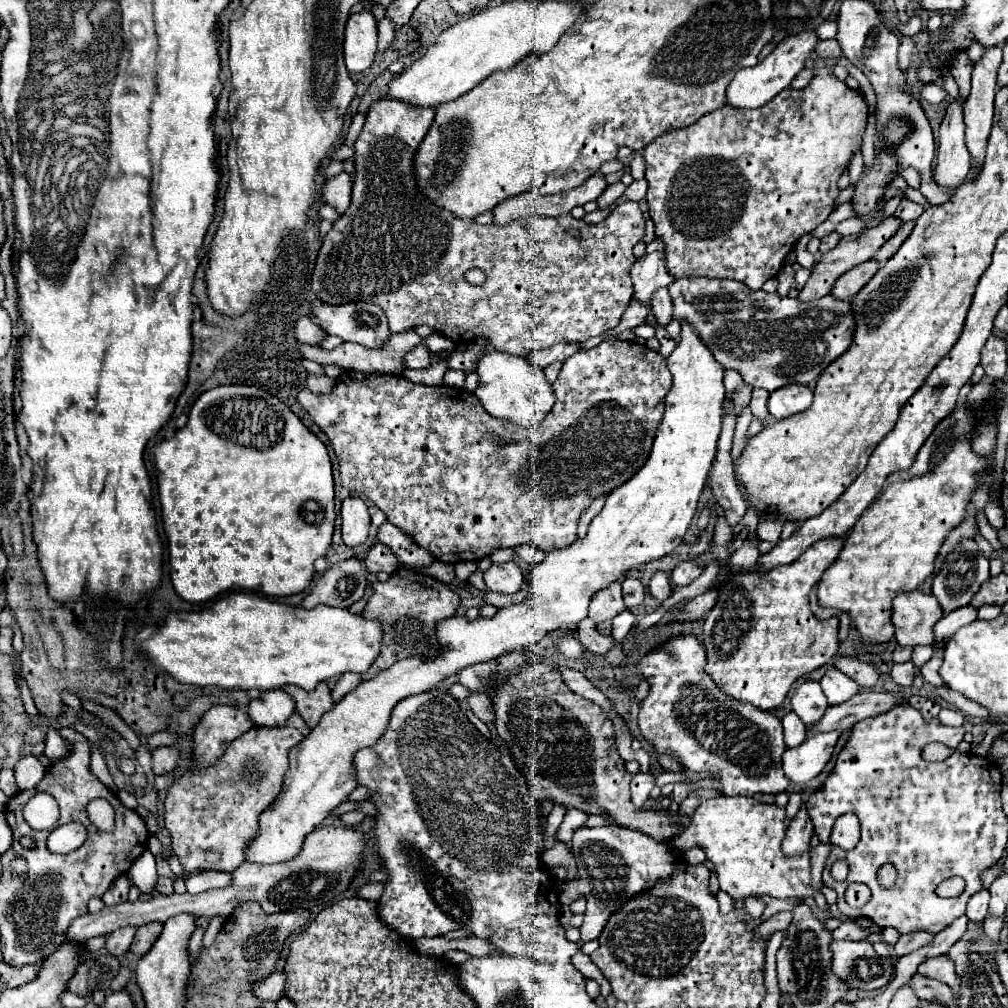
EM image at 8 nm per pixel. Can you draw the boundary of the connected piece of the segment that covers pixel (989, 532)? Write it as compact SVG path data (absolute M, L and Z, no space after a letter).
M983 513L977 515L977 523L979 523L979 533L981 533L981 537L985 537L985 539L995 547L995 541L999 541L999 539L997 539L997 531L987 523L987 519L985 519Z

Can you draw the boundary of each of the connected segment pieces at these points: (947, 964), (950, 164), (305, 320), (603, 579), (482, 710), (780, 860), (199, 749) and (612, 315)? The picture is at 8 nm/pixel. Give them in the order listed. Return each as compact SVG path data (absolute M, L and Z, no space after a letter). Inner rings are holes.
M933 957L921 963L919 973L925 977L933 977L937 981L947 983L949 987L959 987L959 979L955 975L953 969L953 961L949 961L949 957Z
M957 97L947 107L939 129L939 151L935 179L943 187L959 187L971 171L971 155L965 145L965 97Z
M303 315L295 321L295 337L301 343L309 343L309 345L317 345L317 339L323 339L325 333L313 323L311 317Z
M683 321L681 323L681 339L675 347L675 351L667 359L667 367L673 375L673 385L669 393L665 395L665 415L657 427L655 441L651 455L641 467L641 471L629 479L629 483L623 483L617 487L617 491L607 495L605 507L599 511L599 515L591 521L585 539L577 539L571 547L565 547L561 551L551 551L545 555L545 559L537 565L533 565L531 575L529 575L529 597L523 599L517 605L509 605L497 611L495 617L485 619L479 617L477 621L467 621L465 617L451 617L439 623L437 627L437 637L443 643L441 651L433 653L427 661L421 657L407 657L397 661L393 667L387 671L381 671L377 677L361 683L357 689L347 693L335 709L327 711L319 725L311 729L311 733L291 749L289 753L289 771L285 775L283 791L273 801L273 807L261 815L261 833L253 843L247 847L247 861L253 863L281 863L287 859L293 859L297 851L301 851L301 843L309 831L313 831L323 819L341 805L347 795L357 787L355 781L355 767L353 767L353 755L363 749L371 747L379 735L385 731L389 715L393 707L411 695L423 693L433 689L439 681L443 681L449 675L459 673L463 667L475 665L475 663L485 663L493 661L499 655L513 651L513 649L525 649L527 645L533 645L541 641L549 631L553 629L565 629L569 625L577 625L579 621L587 619L587 607L591 597L601 589L607 587L611 581L623 581L625 571L629 569L639 569L643 563L651 559L659 559L667 553L671 553L681 541L691 525L695 511L697 511L697 501L701 495L701 489L707 481L707 475L711 471L713 459L715 459L715 449L717 449L717 439L721 431L721 415L723 415L723 399L725 399L725 387L723 387L723 373L725 369L713 359L711 351L703 343L703 339L697 335L691 323Z
M471 693L469 699L467 699L467 703L469 703L471 711L483 723L487 723L487 725L495 723L495 709L493 709L493 703L491 703L491 699L487 695L483 695L483 693Z
M719 795L703 801L687 831L673 839L679 851L701 847L707 859L715 865L715 873L721 891L733 899L747 895L771 895L777 899L805 899L813 897L809 875L809 853L789 859L781 853L781 841L785 837L785 809L777 805L759 803L753 797L727 797Z
M213 705L195 727L195 761L191 769L195 769L199 763L213 765L225 753L225 749L249 727L253 727L253 721L241 707Z
M383 97L383 99L377 99L377 101L371 103L371 107L367 111L367 117L365 117L363 131L361 131L359 139L355 141L357 177L353 181L353 201L351 201L349 211L345 215L341 215L333 223L331 231L325 235L325 241L323 241L323 245L319 249L315 271L313 271L313 277L311 277L311 287L313 287L315 295L321 301L331 303L331 305L341 305L341 303L347 303L347 301L369 301L369 303L375 303L387 315L389 329L393 333L409 331L409 329L413 329L417 325L427 325L433 331L437 331L439 335L445 335L447 339L453 339L457 345L471 345L477 339L487 339L497 351L505 351L505 353L521 355L521 357L527 357L529 353L539 351L539 349L547 349L547 347L551 347L555 343L573 343L573 341L583 343L583 341L587 341L591 337L597 337L597 335L601 335L601 333L605 333L609 329L615 329L619 319L621 319L621 315L625 313L629 301L633 299L633 283L629 279L629 267L635 261L633 245L639 243L643 239L643 235L645 235L645 219L641 215L639 205L633 203L633 201L619 203L615 207L615 211L607 219L597 223L597 225L587 225L585 221L573 219L571 215L561 215L561 217L523 217L523 219L515 219L515 221L511 221L507 225L495 225L495 223L491 223L491 225L477 225L471 219L457 219L455 215L449 215L447 211L441 211L441 207L433 207L429 203L429 199L425 199L417 191L415 179L413 179L413 157L415 157L417 147L423 141L425 133L429 131L431 123L433 123L433 117L435 117L435 109L433 107L417 107L417 105L399 101L399 99ZM571 227L581 231L581 239L571 239L569 241L569 229ZM475 267L485 271L485 275L487 275L487 283L483 287L471 287L465 281L465 277L463 277L467 269L475 269Z

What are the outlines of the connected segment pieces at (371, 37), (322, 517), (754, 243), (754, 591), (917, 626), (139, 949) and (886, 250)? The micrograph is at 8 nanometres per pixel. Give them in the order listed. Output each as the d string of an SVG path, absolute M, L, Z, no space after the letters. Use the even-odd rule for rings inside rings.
M371 11L353 13L345 27L345 65L349 73L367 71L377 55L377 21Z
M219 385L205 391L191 407L189 421L181 427L173 439L163 441L153 447L153 457L157 465L157 483L159 483L159 499L163 513L163 529L169 539L169 567L171 567L171 583L177 595L189 603L203 603L213 599L219 593L241 589L255 591L269 597L287 597L301 593L313 579L313 561L323 557L331 547L331 537L335 529L335 485L333 485L333 467L327 453L327 447L315 433L311 433L303 421L275 395L265 393L255 385Z
M817 59L815 61L815 77L805 89L793 89L787 87L785 91L777 93L765 107L759 107L757 111L745 111L741 107L731 107L723 105L721 109L703 115L697 119L697 123L683 127L683 129L673 129L667 131L665 135L653 139L645 147L645 179L649 181L649 191L647 191L647 203L649 203L649 213L655 223L655 235L665 241L665 255L667 255L667 269L673 277L719 277L719 279L735 279L745 283L749 289L761 289L763 283L771 277L777 277L777 273L783 267L783 261L789 251L793 251L797 239L803 233L813 231L817 225L821 225L829 213L833 211L835 199L839 195L837 181L839 177L847 171L853 155L861 149L863 135L867 129L867 119L869 119L869 105L863 97L861 91L849 89L843 81L835 79L831 69L835 61L831 59Z
M741 537L739 549L725 561L729 575L727 579L717 587L717 601L713 609L709 611L703 627L703 643L707 649L707 667L709 675L729 691L735 699L753 703L759 709L777 709L783 705L785 695L791 689L791 683L797 677L809 675L813 669L825 665L839 647L837 631L839 631L839 617L831 617L825 621L819 621L813 611L809 609L809 593L817 585L821 573L837 559L837 555L843 549L845 539L843 537L829 537L813 543L797 561L789 565L779 565L765 573L765 579L771 581L773 589L771 593L763 593L757 585L757 579L763 575L759 573L759 539Z
M923 591L901 593L893 601L895 641L901 647L933 645L933 623L941 619L943 609L933 595Z
M149 923L149 925L137 927L135 939L131 943L131 953L143 957L153 947L153 943L157 941L157 937L161 935L161 929L163 929L161 923Z
M907 221L907 223L903 223L901 225L901 229L877 251L877 255L875 255L875 259L879 261L879 263L883 263L883 261L887 261L889 257L893 257L895 253L897 253L897 249L903 245L903 241L911 235L911 231L913 231L913 227L915 227L915 221Z

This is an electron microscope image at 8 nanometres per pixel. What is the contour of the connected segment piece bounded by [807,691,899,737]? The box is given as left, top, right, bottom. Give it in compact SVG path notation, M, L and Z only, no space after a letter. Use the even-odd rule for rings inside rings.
M859 691L849 701L827 707L825 715L817 723L807 727L807 737L817 733L829 733L829 731L849 731L857 721L889 711L897 703L899 699L893 693Z

